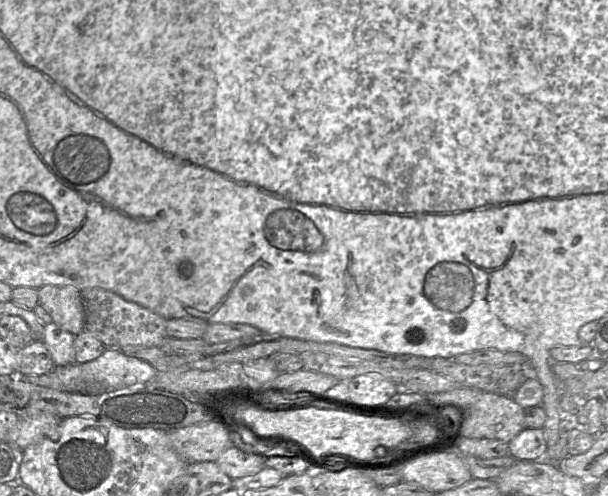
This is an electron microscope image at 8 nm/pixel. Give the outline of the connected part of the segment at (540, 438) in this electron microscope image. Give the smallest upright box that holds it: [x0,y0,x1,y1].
[508,428,547,460]

